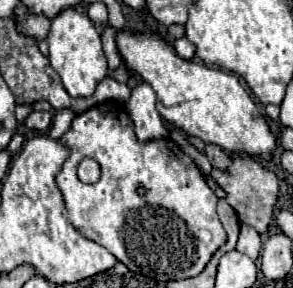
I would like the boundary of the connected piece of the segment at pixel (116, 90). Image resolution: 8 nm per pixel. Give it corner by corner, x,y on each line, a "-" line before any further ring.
106,77
106,79
98,85
96,93
94,93
90,99
86,99
86,109
94,107
94,105
98,105
98,103
102,103
102,101
118,101
118,103
126,103
128,97
130,97
128,85
122,85
122,83
118,83
116,79

